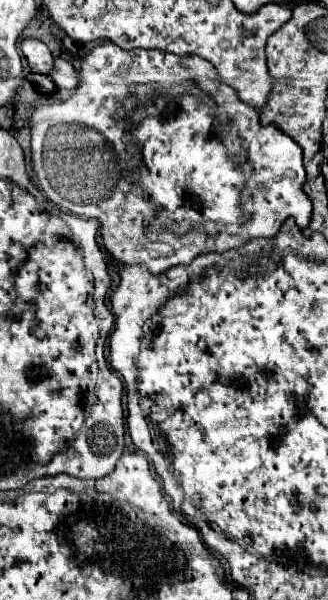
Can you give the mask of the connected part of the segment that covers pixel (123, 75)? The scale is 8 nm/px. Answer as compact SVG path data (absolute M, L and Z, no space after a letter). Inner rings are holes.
M105 42L97 48L93 48L93 52L85 58L83 66L81 66L81 80L79 80L79 86L77 90L67 98L67 100L59 100L59 98L51 98L47 104L43 106L37 106L33 116L31 116L31 150L33 150L33 172L35 172L35 180L37 184L43 188L43 192L47 194L47 198L57 204L61 210L69 212L69 214L77 214L77 216L83 216L83 218L97 218L101 222L101 236L103 236L103 246L121 262L121 264L143 264L151 270L151 274L159 274L171 266L177 266L177 264L189 264L197 254L203 254L203 252L225 252L229 248L237 248L237 246L243 246L247 240L251 238L273 238L281 224L293 216L297 220L297 226L299 228L305 228L309 224L309 218L311 218L311 200L307 198L307 194L301 190L301 186L305 184L305 168L303 168L303 152L299 148L297 142L293 142L287 134L283 134L279 128L275 126L261 126L259 122L259 112L255 108L251 108L249 104L241 102L237 98L237 92L233 88L229 88L227 84L223 84L219 78L217 78L217 72L213 68L211 62L199 58L199 56L175 56L175 54L167 54L167 52L159 52L159 50L121 50L119 46L115 46L113 42ZM135 146L135 152L137 152L137 158L135 158L135 164L137 164L137 172L133 172L133 168L127 166L127 157L131 157L130 151ZM131 172L133 172L133 178L137 184L141 184L143 188L143 194L145 198L157 207L156 210L160 211L163 208L163 212L159 212L159 224L163 230L179 236L179 232L187 232L187 240L183 246L179 246L177 250L173 250L171 254L167 256L157 256L153 252L147 252L145 248L141 248L141 234L151 230L156 225L157 220L153 220L155 214L153 212L147 213L147 201L141 194L141 192L133 192L135 184L131 180Z

